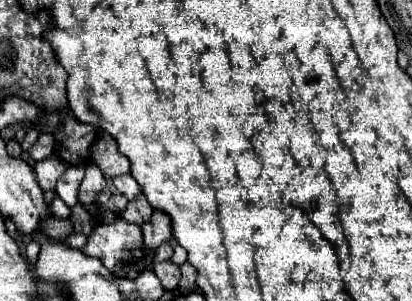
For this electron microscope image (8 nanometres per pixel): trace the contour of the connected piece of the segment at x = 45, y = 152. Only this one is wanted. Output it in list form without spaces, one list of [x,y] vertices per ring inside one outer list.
[[[42,133],[42,135],[38,137],[38,141],[30,147],[30,157],[32,157],[34,161],[42,161],[42,159],[54,155],[54,149],[56,149],[56,139],[54,139],[54,135],[52,135],[52,133]]]

